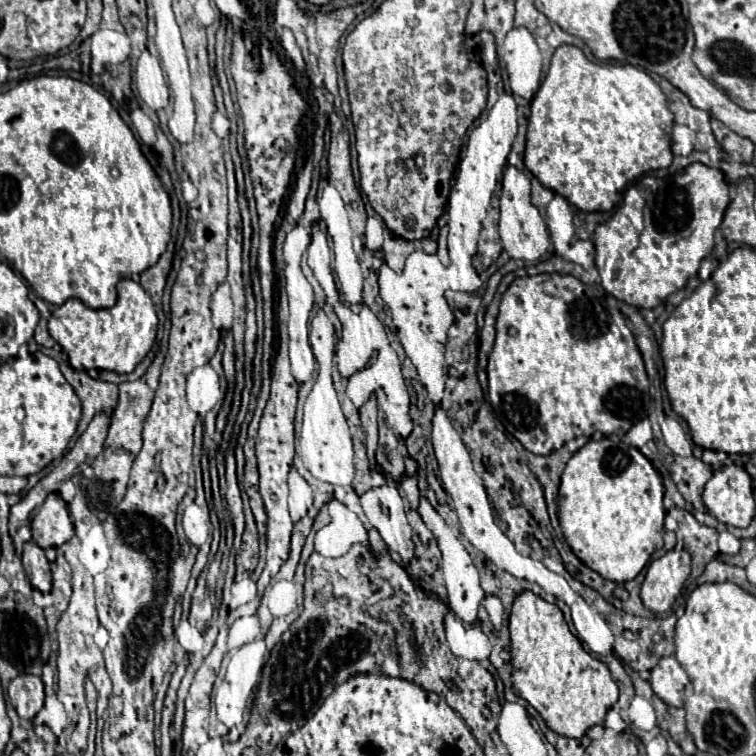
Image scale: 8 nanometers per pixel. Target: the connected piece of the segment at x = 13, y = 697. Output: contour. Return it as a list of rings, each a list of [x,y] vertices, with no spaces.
[[[18,675],[8,685],[8,697],[22,719],[34,719],[44,705],[44,683],[36,675]]]

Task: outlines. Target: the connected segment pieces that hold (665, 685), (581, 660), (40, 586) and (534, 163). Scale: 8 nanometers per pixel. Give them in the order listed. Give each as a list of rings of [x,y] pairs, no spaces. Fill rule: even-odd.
[[[664,657],[652,669],[650,685],[654,693],[672,707],[682,707],[682,693],[688,683],[688,675],[674,657]]]
[[[524,591],[510,613],[510,649],[514,693],[528,701],[546,725],[564,737],[582,739],[594,725],[602,725],[608,709],[618,699],[618,687],[608,665],[588,653],[570,631],[558,605]]]
[[[34,541],[24,543],[24,551],[22,551],[22,565],[26,571],[26,577],[30,579],[32,587],[36,587],[38,591],[46,593],[52,587],[52,573],[50,573],[50,563],[44,555],[44,549],[38,547]]]
[[[560,45],[552,57],[550,71],[530,103],[532,115],[528,119],[524,165],[534,177],[554,193],[582,211],[610,211],[614,209],[626,185],[636,177],[664,169],[672,163],[670,135],[674,115],[668,109],[666,95],[654,79],[634,65],[610,65],[588,61],[582,49],[574,45]]]

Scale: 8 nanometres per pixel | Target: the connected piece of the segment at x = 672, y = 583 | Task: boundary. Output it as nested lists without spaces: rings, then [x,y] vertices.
[[[672,549],[660,559],[654,559],[646,571],[640,597],[652,613],[666,613],[682,591],[684,581],[690,577],[688,551]]]

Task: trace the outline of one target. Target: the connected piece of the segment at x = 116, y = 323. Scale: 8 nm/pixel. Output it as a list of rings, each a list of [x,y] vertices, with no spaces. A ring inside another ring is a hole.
[[[132,279],[118,283],[118,301],[110,309],[90,309],[80,299],[68,299],[60,305],[50,321],[50,335],[68,353],[70,365],[78,371],[98,369],[114,373],[132,373],[136,365],[148,355],[154,345],[158,329],[158,317],[150,295]]]

